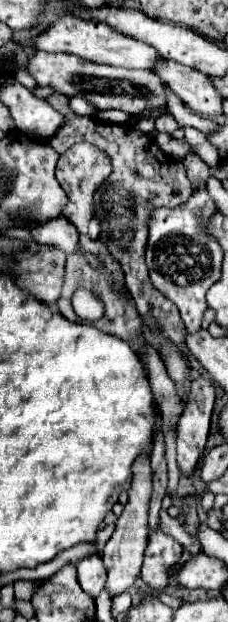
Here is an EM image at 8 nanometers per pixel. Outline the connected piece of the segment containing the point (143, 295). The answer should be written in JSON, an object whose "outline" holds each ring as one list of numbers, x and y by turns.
{"outline":[[53,93,49,99,49,105,61,113,65,113,67,123,47,141,57,153,65,153,71,145,89,141,103,149,111,161,113,161,113,173,105,181,105,185,95,193,95,217,101,221,101,241,109,247,111,255,123,265,125,271,125,283,137,303,139,315,145,319,147,325,155,325,175,347,181,347,181,351,187,351,185,337,187,329,185,323,181,323,177,307,163,297,151,283,147,265,145,265,145,243,147,243,147,219,149,213,155,207,168,207,170,209,185,203,191,197,191,183,187,179,183,163,171,159,167,153,163,153,151,135,141,133,133,125,113,125,95,121,91,117,77,117,69,109,69,97,61,93]]}

